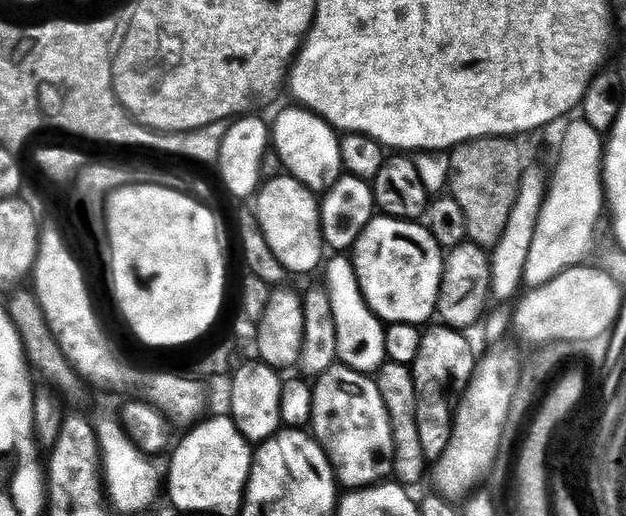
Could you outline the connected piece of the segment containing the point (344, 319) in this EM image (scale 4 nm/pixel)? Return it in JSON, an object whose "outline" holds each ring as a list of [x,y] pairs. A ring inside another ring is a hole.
{"outline":[[[334,256],[329,262],[330,259],[324,266],[324,271],[326,270],[324,288],[328,292],[328,300],[332,300],[332,320],[336,320],[338,362],[361,374],[373,375],[382,367],[382,363],[387,361],[385,350],[387,327],[366,303],[353,261],[346,256]]]}

